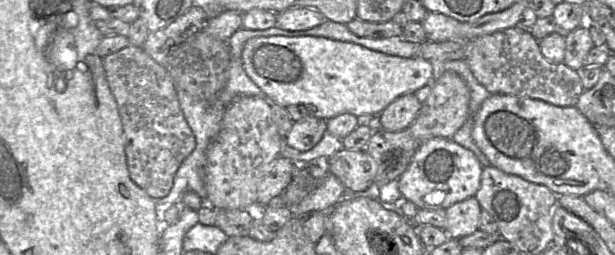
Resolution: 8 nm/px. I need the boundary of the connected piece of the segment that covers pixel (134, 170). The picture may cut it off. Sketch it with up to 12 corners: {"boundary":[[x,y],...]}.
{"boundary":[[103,58],[131,179],[166,197],[195,149],[166,68]]}

